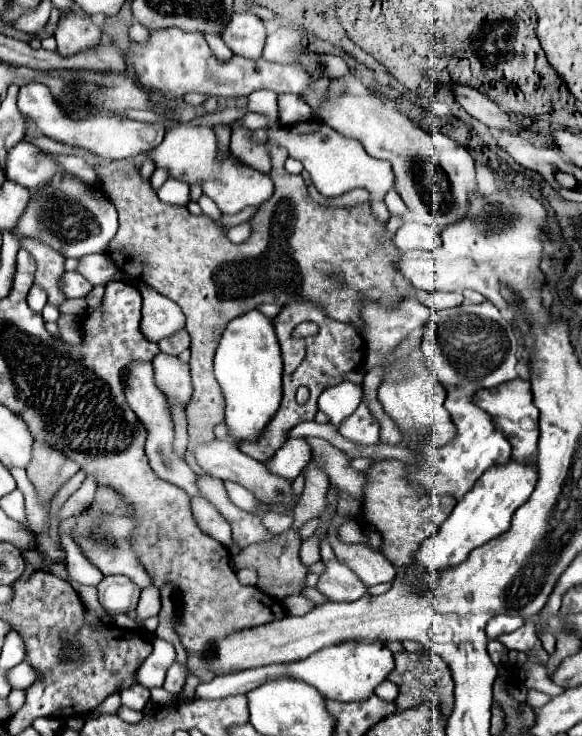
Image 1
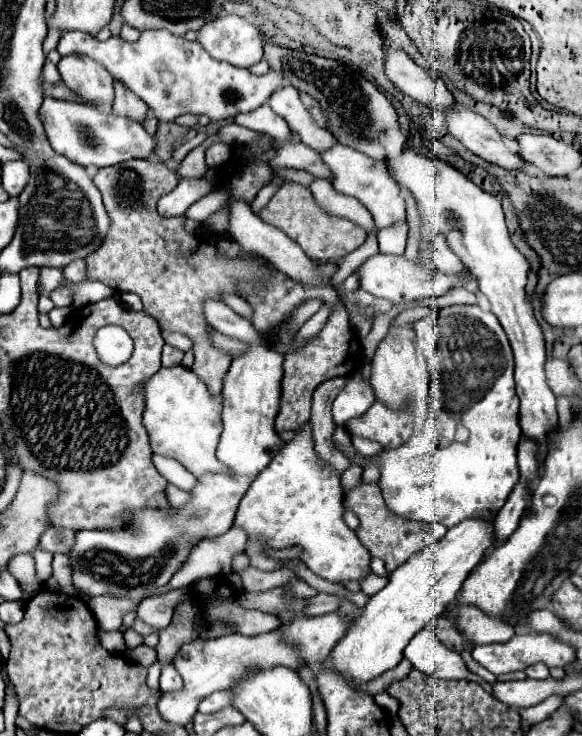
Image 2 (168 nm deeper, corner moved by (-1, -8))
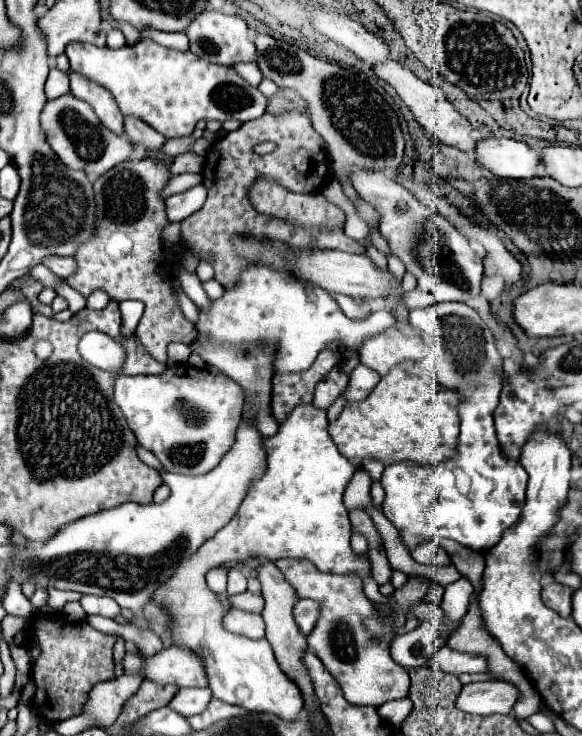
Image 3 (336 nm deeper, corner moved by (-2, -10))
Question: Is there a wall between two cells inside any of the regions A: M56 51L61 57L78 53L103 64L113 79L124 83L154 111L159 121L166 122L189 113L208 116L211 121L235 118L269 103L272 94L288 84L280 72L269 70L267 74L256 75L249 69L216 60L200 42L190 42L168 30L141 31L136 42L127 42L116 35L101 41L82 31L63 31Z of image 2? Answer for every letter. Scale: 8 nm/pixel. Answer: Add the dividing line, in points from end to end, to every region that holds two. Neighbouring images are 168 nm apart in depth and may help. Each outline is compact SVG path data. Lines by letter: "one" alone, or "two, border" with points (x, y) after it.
A: one

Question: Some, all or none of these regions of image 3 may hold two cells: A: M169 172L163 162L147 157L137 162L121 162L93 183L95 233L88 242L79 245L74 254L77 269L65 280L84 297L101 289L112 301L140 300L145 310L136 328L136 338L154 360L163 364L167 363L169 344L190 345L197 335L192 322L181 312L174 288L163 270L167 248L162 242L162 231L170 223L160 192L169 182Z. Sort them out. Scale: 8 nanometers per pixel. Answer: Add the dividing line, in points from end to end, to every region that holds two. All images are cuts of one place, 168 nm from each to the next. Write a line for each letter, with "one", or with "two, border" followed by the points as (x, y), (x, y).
A: one

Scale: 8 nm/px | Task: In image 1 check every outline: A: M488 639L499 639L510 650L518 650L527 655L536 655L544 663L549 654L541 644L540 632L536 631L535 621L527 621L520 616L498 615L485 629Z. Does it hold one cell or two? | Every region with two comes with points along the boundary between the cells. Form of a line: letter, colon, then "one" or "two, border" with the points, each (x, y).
A: two, border (526, 621), (516, 629), (502, 634), (498, 638)

